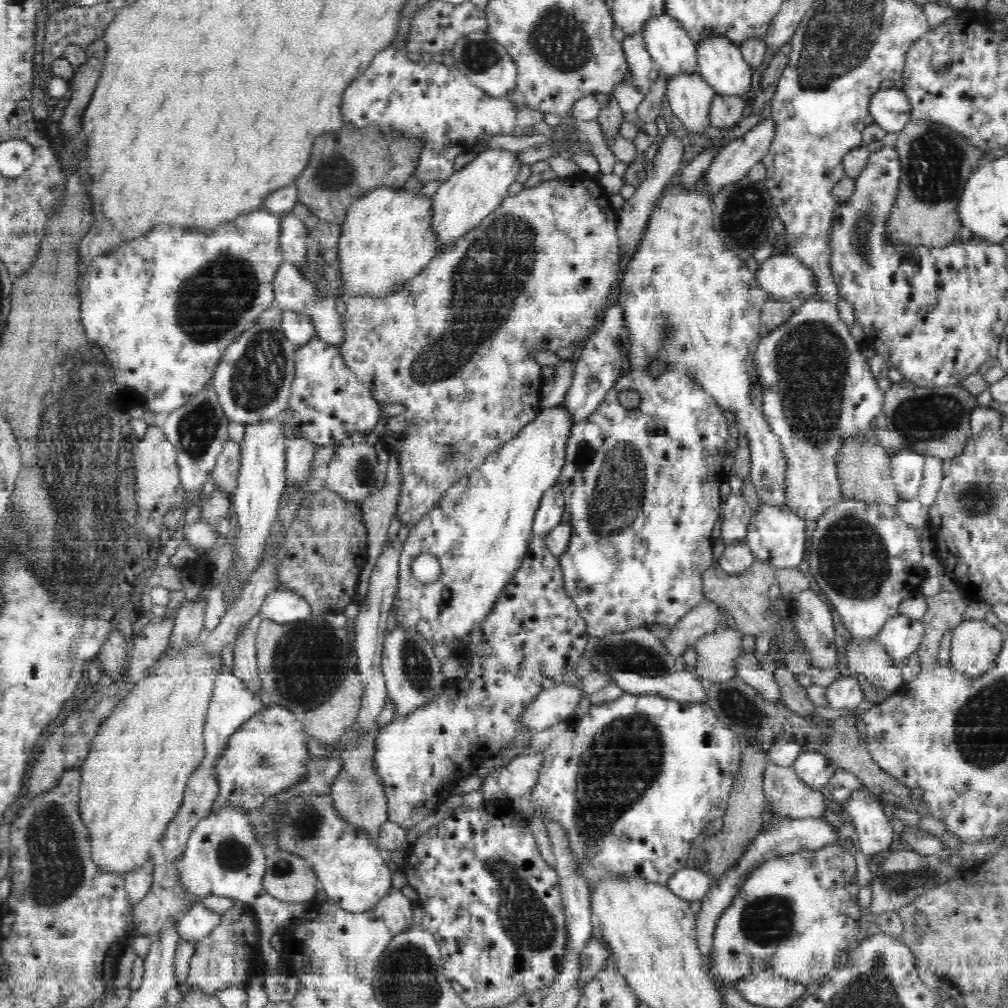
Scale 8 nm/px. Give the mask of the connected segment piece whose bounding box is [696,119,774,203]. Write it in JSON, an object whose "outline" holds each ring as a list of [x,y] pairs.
{"outline":[[[766,119],[761,120],[748,132],[744,132],[742,136],[724,139],[717,144],[716,153],[712,156],[712,162],[710,162],[710,166],[706,168],[702,178],[700,178],[696,191],[700,191],[700,195],[704,195],[712,203],[713,198],[724,187],[732,186],[735,182],[742,180],[753,166],[761,162],[766,156],[768,148],[770,148],[772,136],[774,136],[774,125],[772,125],[771,119]]]}

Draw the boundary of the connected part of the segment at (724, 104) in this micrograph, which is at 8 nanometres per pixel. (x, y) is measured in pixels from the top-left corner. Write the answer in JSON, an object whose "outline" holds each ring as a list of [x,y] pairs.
{"outline":[[[715,95],[710,111],[711,124],[723,132],[732,130],[744,120],[744,112],[746,102],[741,97]]]}

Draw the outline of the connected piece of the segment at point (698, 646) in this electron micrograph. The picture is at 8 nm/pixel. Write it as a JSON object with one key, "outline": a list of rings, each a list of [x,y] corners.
{"outline":[[[730,619],[728,626],[700,634],[692,645],[697,652],[693,672],[712,682],[724,682],[737,676],[739,658],[745,655],[743,640],[746,634]]]}

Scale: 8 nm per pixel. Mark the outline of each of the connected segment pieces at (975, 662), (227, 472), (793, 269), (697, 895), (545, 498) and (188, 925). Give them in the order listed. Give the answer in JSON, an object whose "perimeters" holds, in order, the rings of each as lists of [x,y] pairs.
{"perimeters":[[[[984,619],[961,621],[952,629],[949,666],[971,679],[994,668],[1004,636]]],[[[228,441],[218,457],[214,467],[213,478],[216,489],[224,494],[231,495],[237,487],[239,470],[241,467],[241,443]]],[[[777,253],[760,263],[750,263],[758,287],[774,301],[790,302],[795,296],[814,298],[811,273],[794,254]]],[[[690,864],[674,873],[667,884],[672,892],[684,897],[688,902],[701,900],[712,886],[711,882],[714,881],[711,873],[699,870]]],[[[556,478],[554,484],[543,492],[542,498],[539,500],[538,508],[536,508],[533,519],[533,533],[544,537],[544,534],[550,528],[561,524],[565,508],[565,486],[559,478]]],[[[194,903],[179,920],[178,930],[184,940],[198,938],[205,942],[208,935],[222,922],[222,914],[210,905]]]]}

